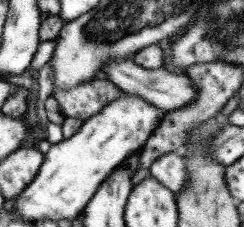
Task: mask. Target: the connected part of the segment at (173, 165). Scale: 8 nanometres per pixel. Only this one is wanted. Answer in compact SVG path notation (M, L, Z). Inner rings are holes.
M166 152L162 156L158 156L150 166L148 171L151 177L158 180L164 188L170 190L172 196L184 188L184 184L188 182L188 173L184 167L184 158L180 152Z

